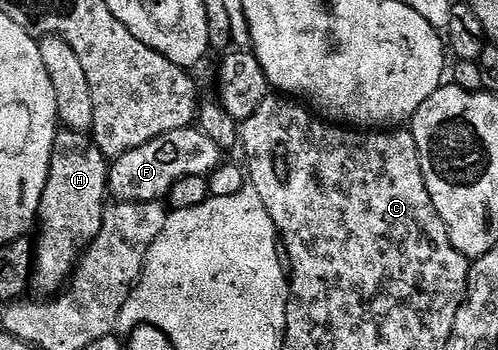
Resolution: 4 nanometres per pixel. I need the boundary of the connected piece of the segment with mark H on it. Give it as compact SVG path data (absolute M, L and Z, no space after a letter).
M66 128L58 131L51 154L47 186L37 211L41 233L35 236L31 284L34 289L41 291L38 293L42 297L52 297L68 285L84 252L102 229L108 197L108 165L108 159L90 135Z

